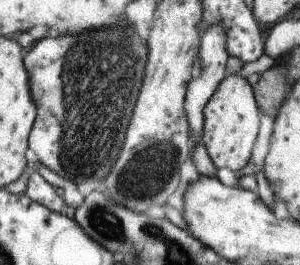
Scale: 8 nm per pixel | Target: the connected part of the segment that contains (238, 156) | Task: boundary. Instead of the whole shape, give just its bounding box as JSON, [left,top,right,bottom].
[200,74,261,172]

